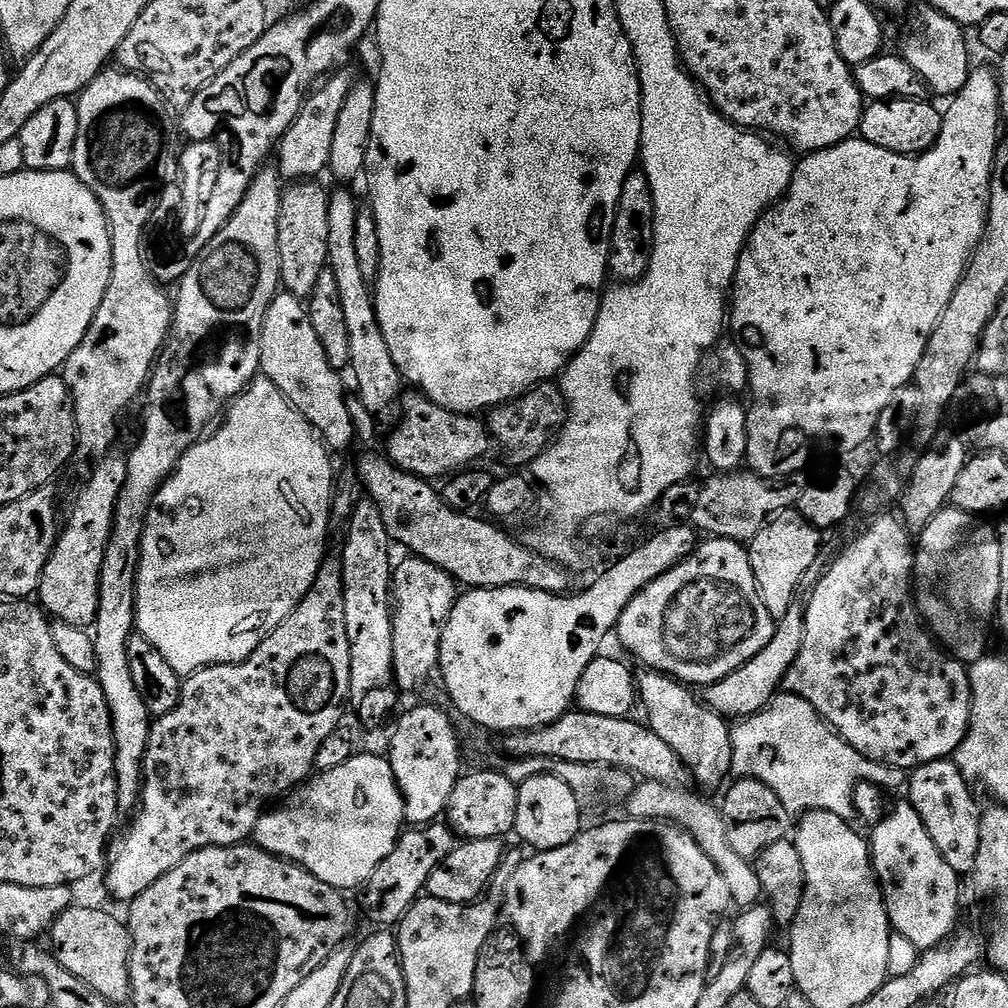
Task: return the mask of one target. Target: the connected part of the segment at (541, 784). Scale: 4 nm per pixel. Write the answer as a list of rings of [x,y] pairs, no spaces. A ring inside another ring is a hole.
[[[550,775],[534,776],[518,786],[518,807],[515,814],[515,836],[532,846],[535,851],[548,852],[568,845],[582,830],[582,805],[572,788]]]

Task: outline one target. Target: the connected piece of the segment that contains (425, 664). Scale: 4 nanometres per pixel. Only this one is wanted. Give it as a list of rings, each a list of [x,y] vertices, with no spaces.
[[[420,557],[406,558],[395,565],[392,575],[393,679],[401,691],[418,687],[439,667],[441,629],[458,599],[458,585],[452,576]]]

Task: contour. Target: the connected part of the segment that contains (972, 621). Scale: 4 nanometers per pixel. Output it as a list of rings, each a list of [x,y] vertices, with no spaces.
[[[946,506],[924,531],[919,533],[915,549],[914,599],[927,627],[938,637],[939,643],[955,659],[972,666],[985,655],[988,644],[988,624],[993,623],[998,602],[998,586],[1002,574],[1000,542],[995,527],[987,528],[983,519],[971,516],[957,508]]]

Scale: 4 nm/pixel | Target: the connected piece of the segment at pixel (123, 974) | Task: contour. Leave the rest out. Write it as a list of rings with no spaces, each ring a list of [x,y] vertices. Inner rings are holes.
[[[73,906],[53,921],[46,940],[52,943],[50,951],[56,957],[56,961],[70,974],[74,974],[74,978],[93,988],[99,996],[113,1002],[129,999],[127,966],[132,940],[128,937],[125,921],[121,917],[119,920],[100,908]]]

